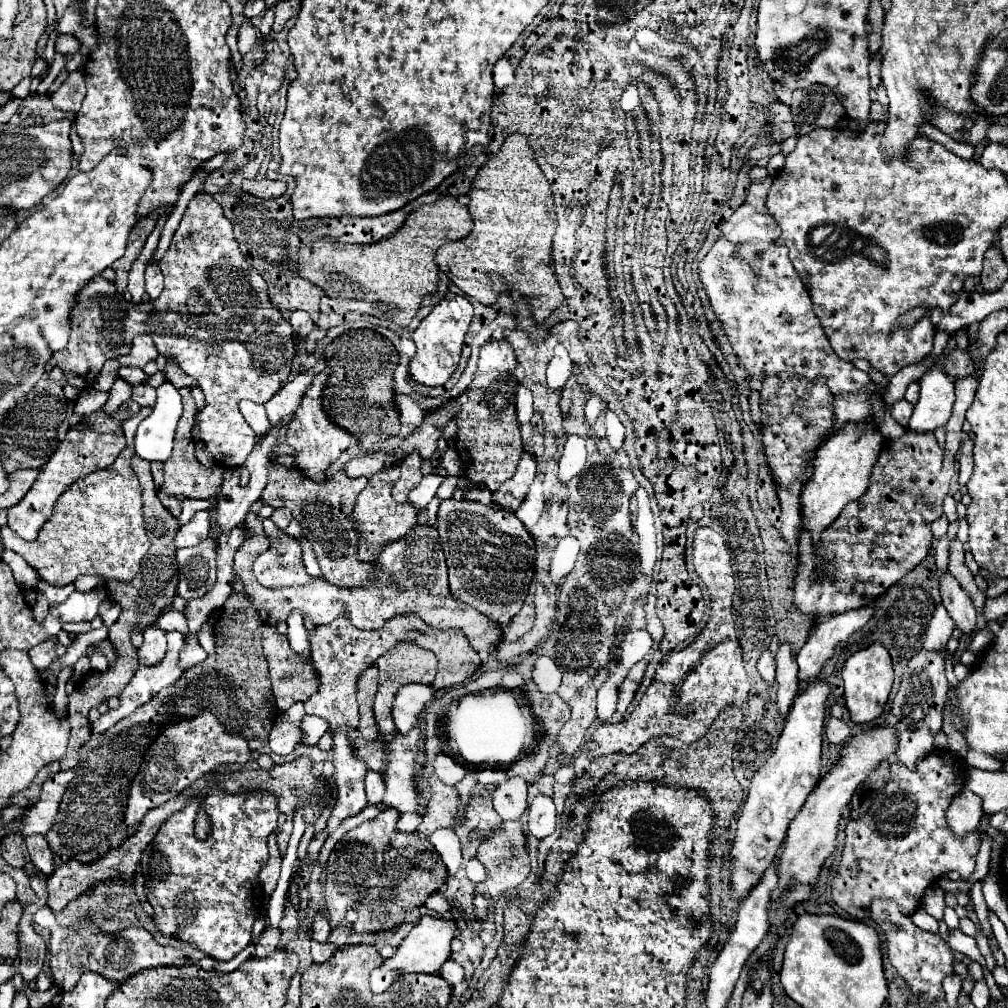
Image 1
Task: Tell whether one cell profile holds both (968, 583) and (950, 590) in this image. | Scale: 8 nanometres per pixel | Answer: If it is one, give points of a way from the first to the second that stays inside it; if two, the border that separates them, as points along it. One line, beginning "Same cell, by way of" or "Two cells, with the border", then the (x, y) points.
Two cells, with the border (948, 573), (953, 575), (957, 582), (960, 582), (961, 588), (966, 590), (969, 598), (974, 602), (976, 633)

